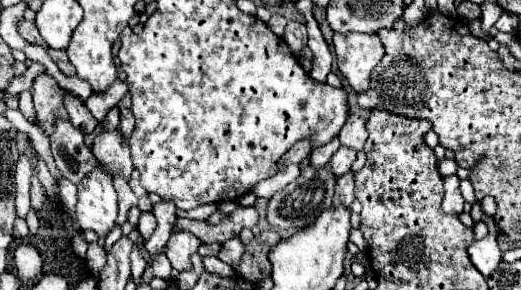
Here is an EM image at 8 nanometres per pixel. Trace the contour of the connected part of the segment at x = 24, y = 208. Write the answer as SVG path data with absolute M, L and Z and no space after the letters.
M20 154L16 164L16 216L26 218L30 210L30 180L32 180L32 164L28 156Z

